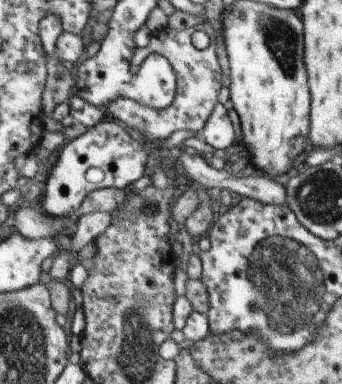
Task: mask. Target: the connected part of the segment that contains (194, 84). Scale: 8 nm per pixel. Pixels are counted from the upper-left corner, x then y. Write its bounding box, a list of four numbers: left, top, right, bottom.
[105,20,223,140]

